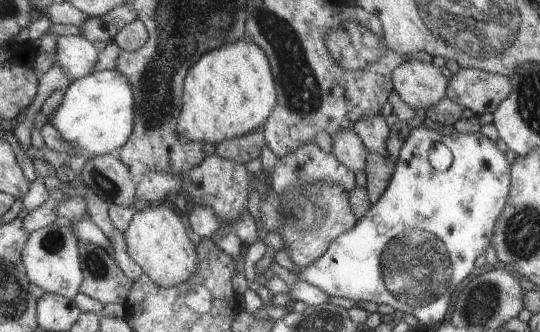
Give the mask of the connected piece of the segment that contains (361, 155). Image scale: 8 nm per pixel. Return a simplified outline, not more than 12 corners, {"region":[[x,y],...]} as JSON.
{"region":[[353,130],[333,138],[333,156],[365,172],[369,153]]}

